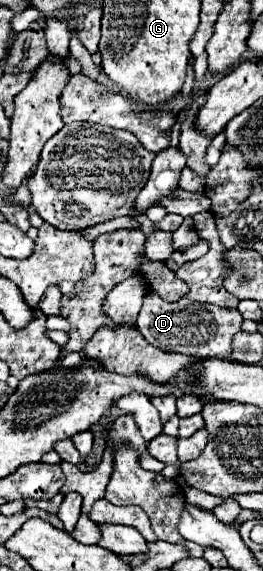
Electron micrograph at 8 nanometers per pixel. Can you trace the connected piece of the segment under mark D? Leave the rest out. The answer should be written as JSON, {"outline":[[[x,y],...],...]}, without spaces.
{"outline":[[[148,291],[144,295],[144,305],[136,323],[150,345],[160,347],[168,353],[182,353],[196,359],[230,359],[232,337],[242,329],[242,315],[238,309],[222,309],[216,305],[192,301],[188,297],[178,303],[166,303],[154,291]]]}

